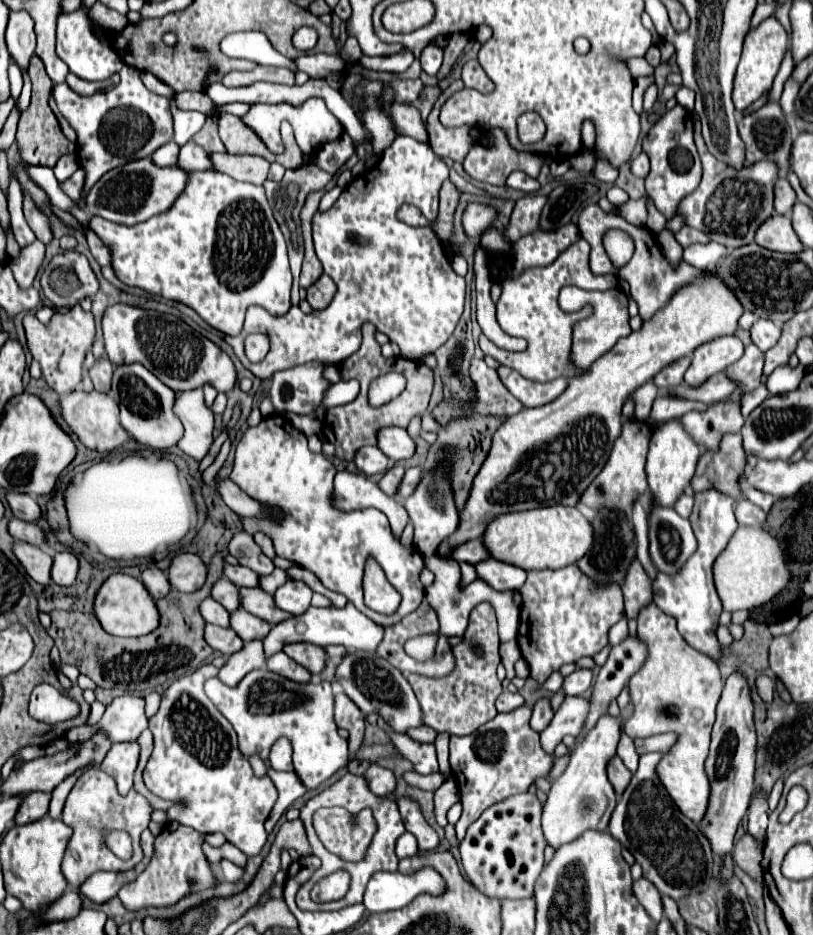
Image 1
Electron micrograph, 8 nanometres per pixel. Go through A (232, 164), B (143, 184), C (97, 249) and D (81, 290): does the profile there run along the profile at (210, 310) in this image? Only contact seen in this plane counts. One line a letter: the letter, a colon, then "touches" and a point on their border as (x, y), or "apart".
A: touches (235, 179)
B: touches (149, 217)
C: touches (104, 244)
D: apart

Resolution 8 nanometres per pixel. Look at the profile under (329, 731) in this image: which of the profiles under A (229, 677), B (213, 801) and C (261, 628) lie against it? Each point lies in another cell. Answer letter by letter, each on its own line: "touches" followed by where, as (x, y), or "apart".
A: touches (240, 680)
B: touches (223, 715)
C: apart

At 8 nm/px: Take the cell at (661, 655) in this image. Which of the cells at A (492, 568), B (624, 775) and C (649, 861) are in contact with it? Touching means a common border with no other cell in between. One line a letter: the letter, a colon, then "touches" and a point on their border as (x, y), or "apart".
A: apart
B: apart
C: touches (669, 795)

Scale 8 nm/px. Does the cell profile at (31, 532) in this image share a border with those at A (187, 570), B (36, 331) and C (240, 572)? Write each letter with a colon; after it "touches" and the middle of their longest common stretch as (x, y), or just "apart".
A: apart
B: apart
C: apart

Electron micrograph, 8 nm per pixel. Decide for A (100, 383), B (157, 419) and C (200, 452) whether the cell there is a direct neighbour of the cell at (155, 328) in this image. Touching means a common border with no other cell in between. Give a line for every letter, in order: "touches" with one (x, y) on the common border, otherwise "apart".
A: touches (110, 360)
B: touches (149, 372)
C: touches (189, 390)

